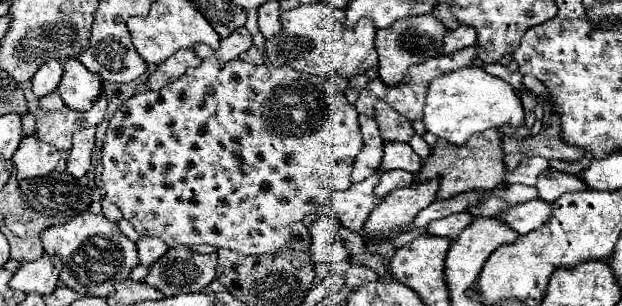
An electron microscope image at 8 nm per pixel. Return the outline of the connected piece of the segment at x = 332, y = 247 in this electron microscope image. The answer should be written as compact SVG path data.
M332 215L318 217L316 223L310 225L310 237L312 237L312 261L314 263L330 263L330 261L346 261L350 257L350 251L346 243L336 237L336 219Z

